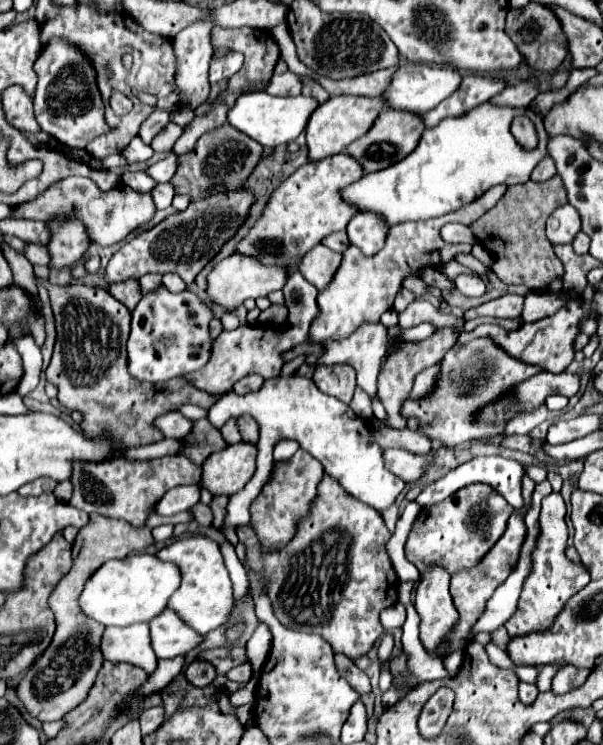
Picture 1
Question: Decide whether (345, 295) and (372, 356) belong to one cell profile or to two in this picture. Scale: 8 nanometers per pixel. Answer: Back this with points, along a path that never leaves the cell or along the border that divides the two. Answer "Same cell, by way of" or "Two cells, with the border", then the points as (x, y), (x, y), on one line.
Two cells, with the border (322, 343), (327, 341), (334, 342), (346, 339), (346, 337), (351, 337), (360, 327), (365, 326), (366, 323), (372, 324), (380, 322)

